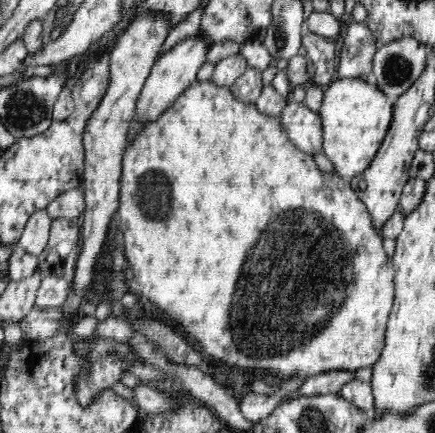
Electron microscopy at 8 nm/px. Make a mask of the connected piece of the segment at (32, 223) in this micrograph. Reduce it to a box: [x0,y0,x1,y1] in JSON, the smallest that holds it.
[18,208,52,256]

